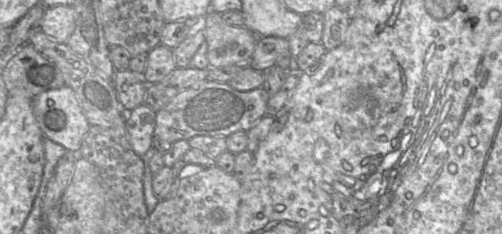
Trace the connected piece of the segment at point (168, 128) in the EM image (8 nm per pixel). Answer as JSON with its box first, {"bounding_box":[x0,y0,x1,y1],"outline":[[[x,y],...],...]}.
{"bounding_box":[152,80,270,152],"outline":[[[205,80],[196,83],[171,98],[156,112],[152,148],[166,152],[178,140],[189,140],[195,136],[227,137],[241,130],[247,132],[267,114],[269,98],[270,92],[265,86],[238,91],[224,82]]]}

